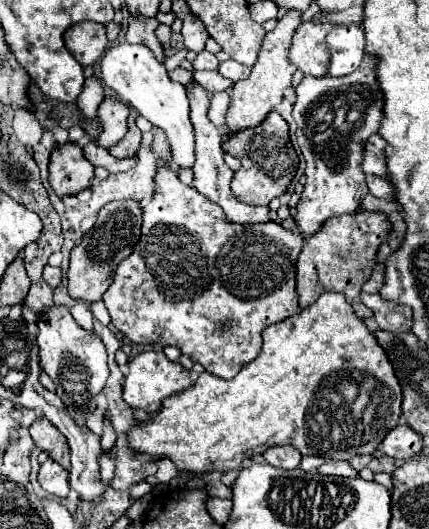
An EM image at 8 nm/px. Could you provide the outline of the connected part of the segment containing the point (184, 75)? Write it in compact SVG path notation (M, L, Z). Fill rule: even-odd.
M175 68L173 72L169 72L169 76L173 78L173 80L177 80L177 82L181 82L185 88L189 88L195 80L193 80L193 72L189 72L189 70L185 70L185 68Z

